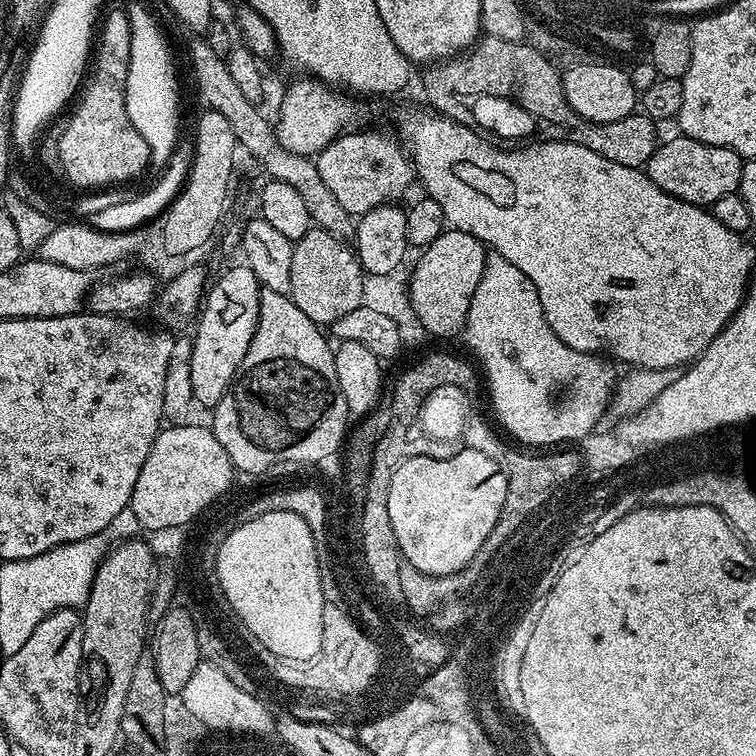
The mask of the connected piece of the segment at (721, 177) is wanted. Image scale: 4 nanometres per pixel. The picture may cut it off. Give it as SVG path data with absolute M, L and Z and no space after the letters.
M676 134L673 140L657 143L654 154L648 160L646 171L648 177L666 194L682 198L682 202L711 206L718 198L726 194L737 194L742 182L742 170L745 159L726 146L710 146L698 142L683 134Z

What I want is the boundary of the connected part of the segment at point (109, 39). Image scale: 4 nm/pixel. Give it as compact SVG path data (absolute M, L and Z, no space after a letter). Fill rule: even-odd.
M127 11L112 12L99 25L104 37L102 50L96 59L96 76L90 80L88 97L82 101L80 116L72 120L72 129L64 135L66 170L72 172L69 185L80 190L100 190L105 186L120 186L132 180L144 167L149 167L148 147L134 130L126 110L126 78L130 70L130 22Z

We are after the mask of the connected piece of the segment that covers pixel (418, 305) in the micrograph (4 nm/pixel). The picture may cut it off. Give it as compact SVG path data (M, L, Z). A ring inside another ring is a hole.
M446 230L434 242L430 242L419 253L420 261L410 268L407 277L409 302L418 322L429 337L456 336L464 331L466 314L470 310L470 298L478 288L478 278L482 276L484 263L489 253L486 245L474 234Z

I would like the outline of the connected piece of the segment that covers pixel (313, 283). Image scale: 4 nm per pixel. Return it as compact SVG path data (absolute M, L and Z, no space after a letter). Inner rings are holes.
M309 227L308 233L293 243L290 269L290 288L294 306L321 326L331 326L343 315L350 313L363 302L363 282L366 273L360 267L355 251L340 237L322 228Z

